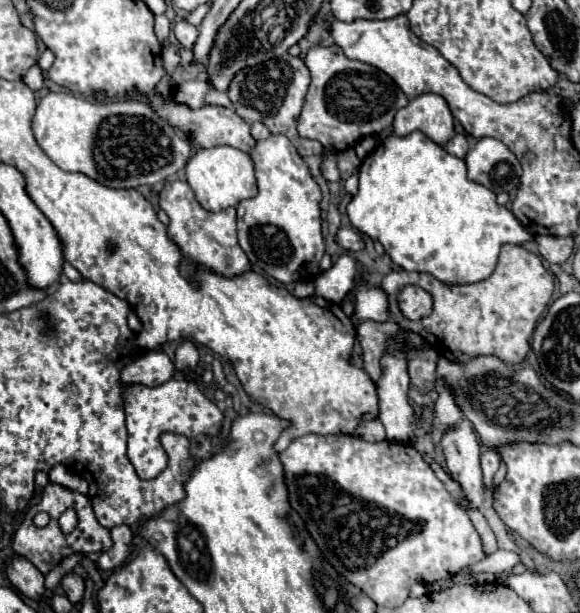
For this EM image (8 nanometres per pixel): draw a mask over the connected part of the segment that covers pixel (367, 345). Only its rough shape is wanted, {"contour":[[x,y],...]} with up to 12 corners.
{"contour":[[360,321],[364,369],[372,381],[380,379],[380,357],[386,339],[400,327],[394,321]]}

